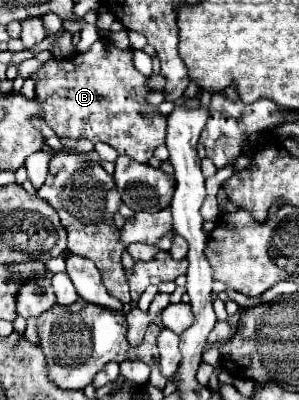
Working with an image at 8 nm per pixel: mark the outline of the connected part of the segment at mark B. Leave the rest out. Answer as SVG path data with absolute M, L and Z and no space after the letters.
M98 39L88 51L70 59L52 57L34 75L36 101L42 105L44 121L58 137L104 141L120 155L146 163L166 139L166 119L146 103L147 78L134 69L132 49L118 49L108 39Z

